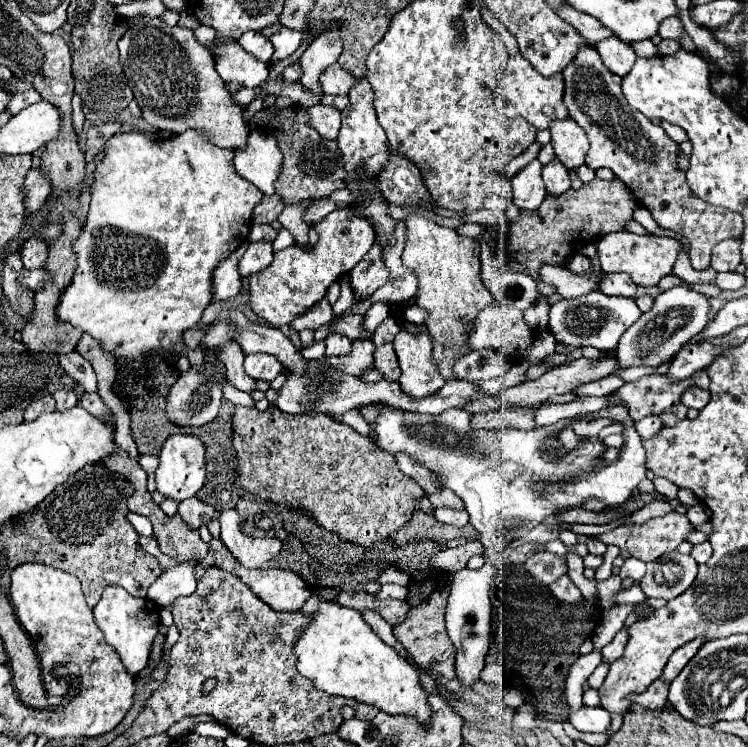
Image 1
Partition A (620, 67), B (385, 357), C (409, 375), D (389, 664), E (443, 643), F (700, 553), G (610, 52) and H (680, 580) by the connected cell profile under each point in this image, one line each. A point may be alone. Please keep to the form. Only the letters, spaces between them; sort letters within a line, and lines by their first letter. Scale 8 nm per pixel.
A G
B
C
D
E
F
H

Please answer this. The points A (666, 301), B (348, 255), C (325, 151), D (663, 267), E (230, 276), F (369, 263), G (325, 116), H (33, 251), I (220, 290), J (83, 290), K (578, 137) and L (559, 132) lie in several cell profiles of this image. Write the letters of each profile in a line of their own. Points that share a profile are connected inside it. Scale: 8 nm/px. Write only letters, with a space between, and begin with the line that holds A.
A
B
C
D
E I
F
G
H
J
K L

